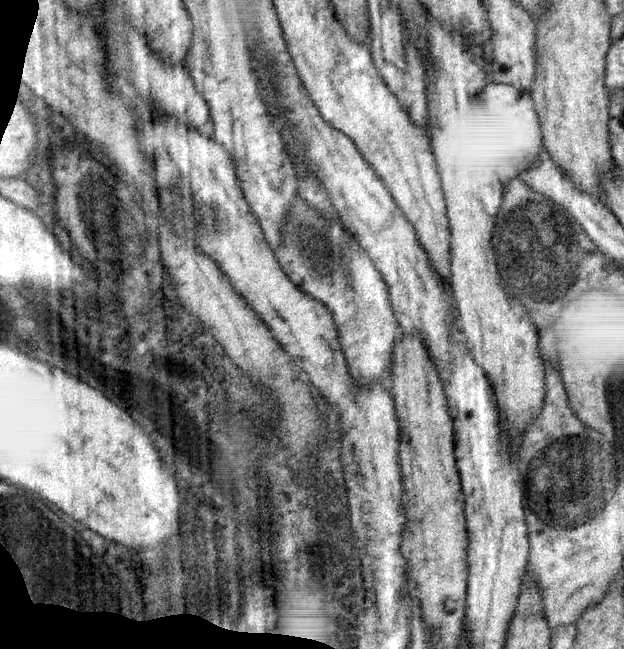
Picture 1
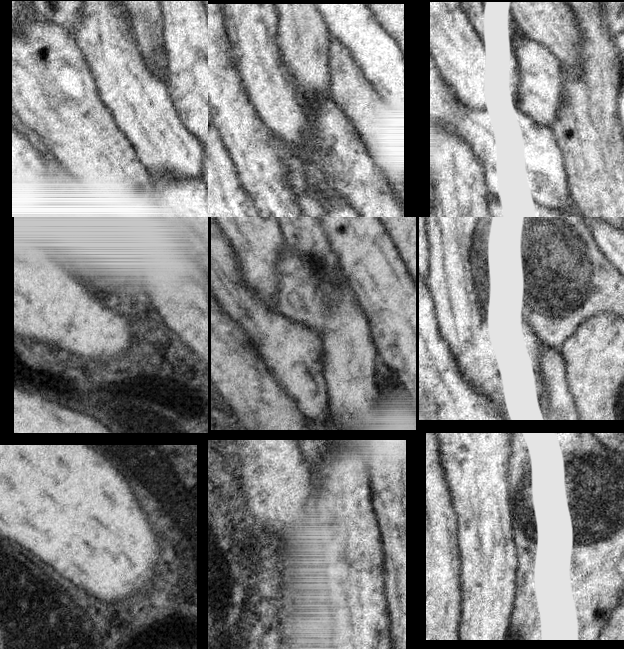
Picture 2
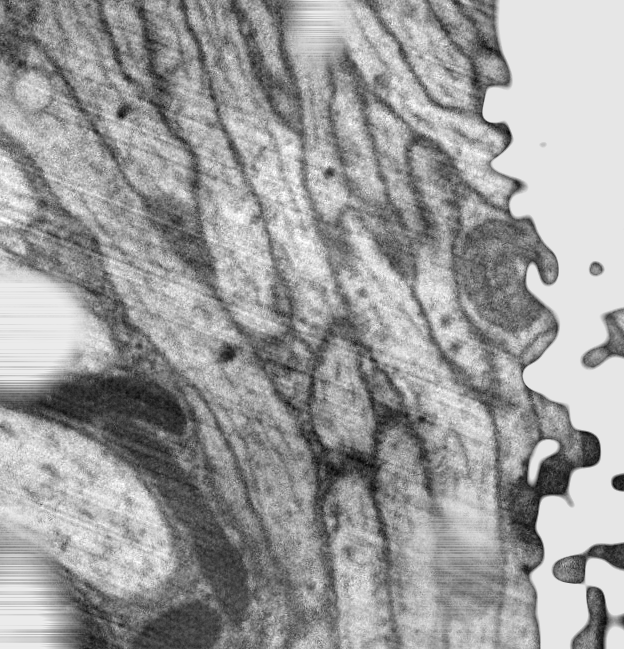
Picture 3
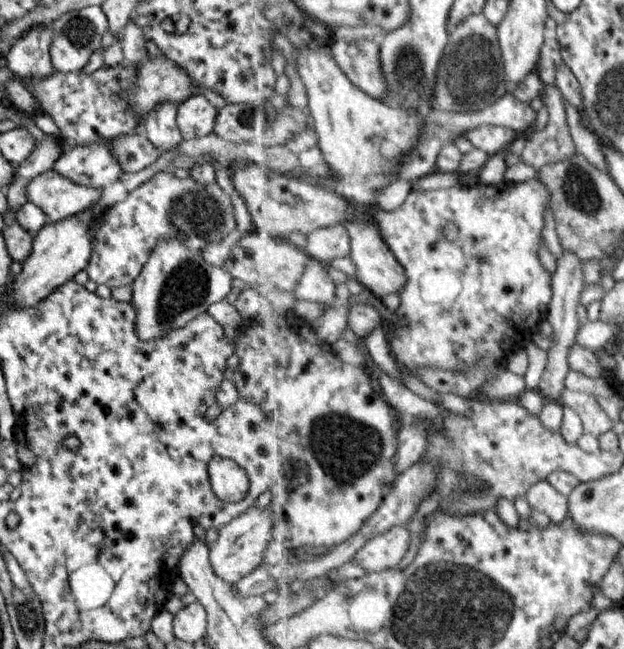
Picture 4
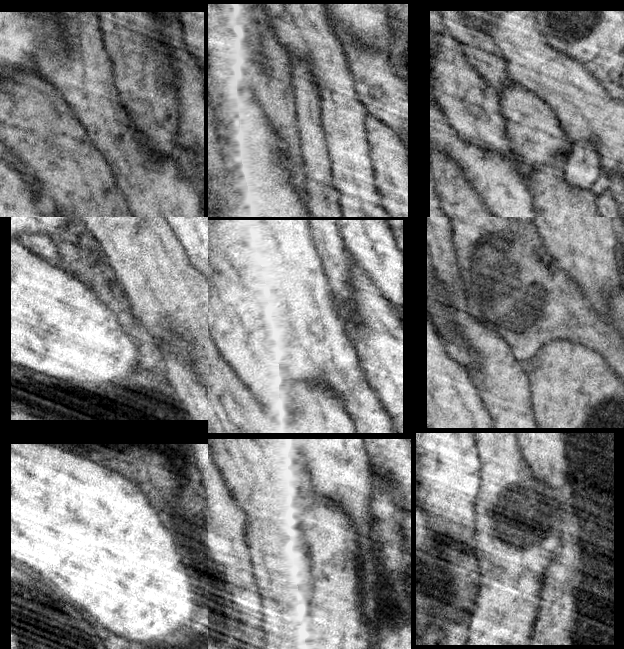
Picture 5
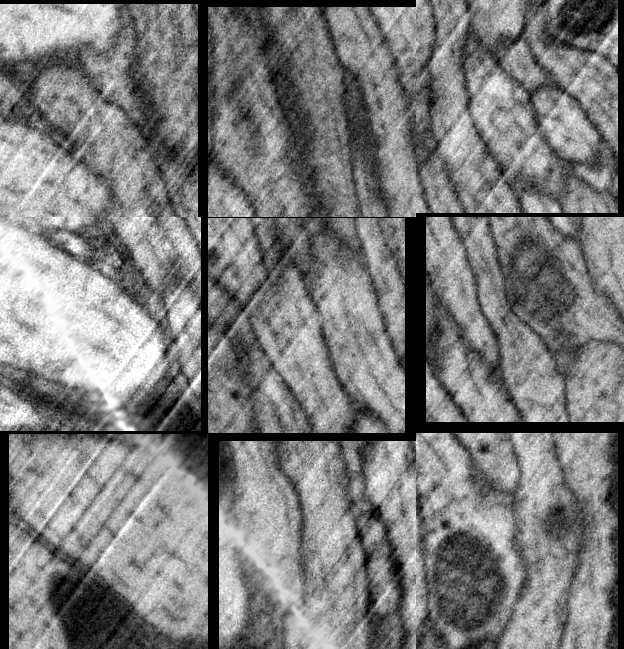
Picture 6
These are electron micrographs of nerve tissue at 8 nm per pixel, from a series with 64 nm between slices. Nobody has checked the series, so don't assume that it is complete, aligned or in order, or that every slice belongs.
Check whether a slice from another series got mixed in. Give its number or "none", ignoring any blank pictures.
4

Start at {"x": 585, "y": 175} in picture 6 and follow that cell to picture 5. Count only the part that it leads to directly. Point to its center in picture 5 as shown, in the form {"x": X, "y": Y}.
{"x": 582, "y": 166}

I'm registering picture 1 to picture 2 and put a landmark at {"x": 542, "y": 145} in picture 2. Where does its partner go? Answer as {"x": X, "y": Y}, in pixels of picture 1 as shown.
{"x": 525, "y": 116}

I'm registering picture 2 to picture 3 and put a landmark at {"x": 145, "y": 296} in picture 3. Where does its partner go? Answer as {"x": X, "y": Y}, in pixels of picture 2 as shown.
{"x": 172, "y": 291}

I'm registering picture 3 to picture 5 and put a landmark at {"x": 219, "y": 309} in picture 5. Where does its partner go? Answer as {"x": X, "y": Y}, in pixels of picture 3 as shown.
{"x": 235, "y": 288}

